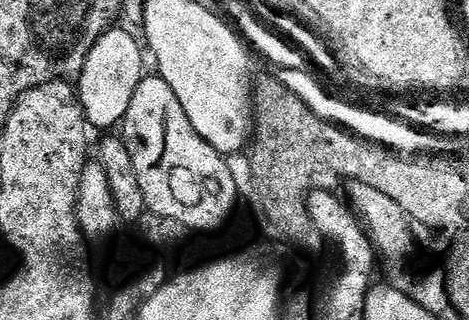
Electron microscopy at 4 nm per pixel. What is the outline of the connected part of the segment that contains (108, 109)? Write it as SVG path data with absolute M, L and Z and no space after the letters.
M112 29L103 32L88 53L85 65L77 77L77 94L79 104L83 106L83 116L92 128L115 129L122 124L129 109L129 101L133 99L137 85L145 77L145 70L143 71L145 51L141 43L140 47L129 32Z

